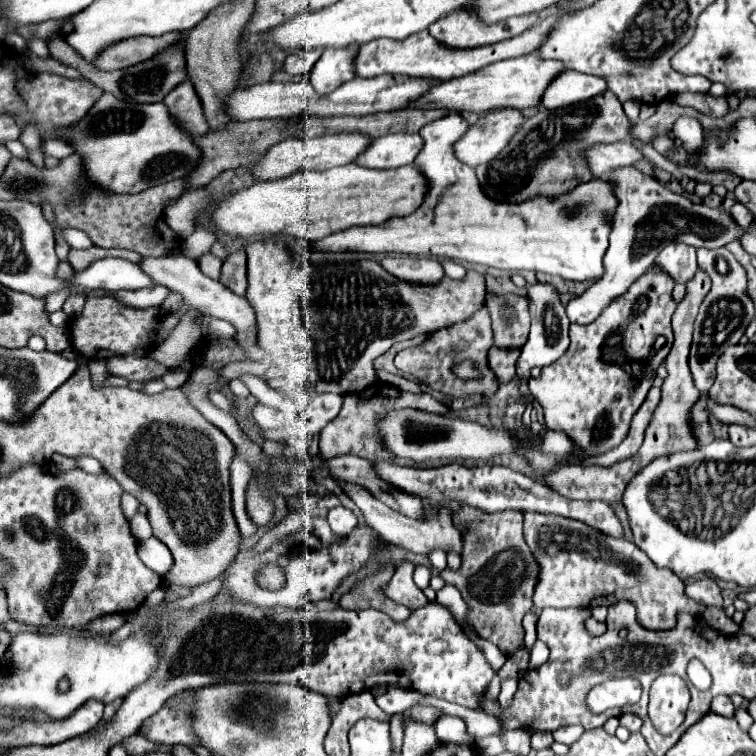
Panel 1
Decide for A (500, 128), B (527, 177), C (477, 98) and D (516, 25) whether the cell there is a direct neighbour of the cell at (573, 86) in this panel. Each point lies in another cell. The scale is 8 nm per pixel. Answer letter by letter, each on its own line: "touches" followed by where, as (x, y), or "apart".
A: apart
B: touches (573, 104)
C: touches (547, 86)
D: apart

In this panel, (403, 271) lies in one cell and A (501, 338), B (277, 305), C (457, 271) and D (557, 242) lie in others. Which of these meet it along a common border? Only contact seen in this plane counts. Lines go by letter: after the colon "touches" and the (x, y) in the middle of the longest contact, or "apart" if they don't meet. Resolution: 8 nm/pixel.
A: apart
B: touches (408, 281)
C: touches (443, 267)
D: touches (413, 255)

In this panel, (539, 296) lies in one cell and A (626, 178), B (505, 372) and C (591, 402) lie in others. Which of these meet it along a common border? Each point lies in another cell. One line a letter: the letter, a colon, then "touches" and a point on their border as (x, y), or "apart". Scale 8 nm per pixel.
A: touches (566, 314)
B: touches (515, 361)
C: touches (565, 350)

